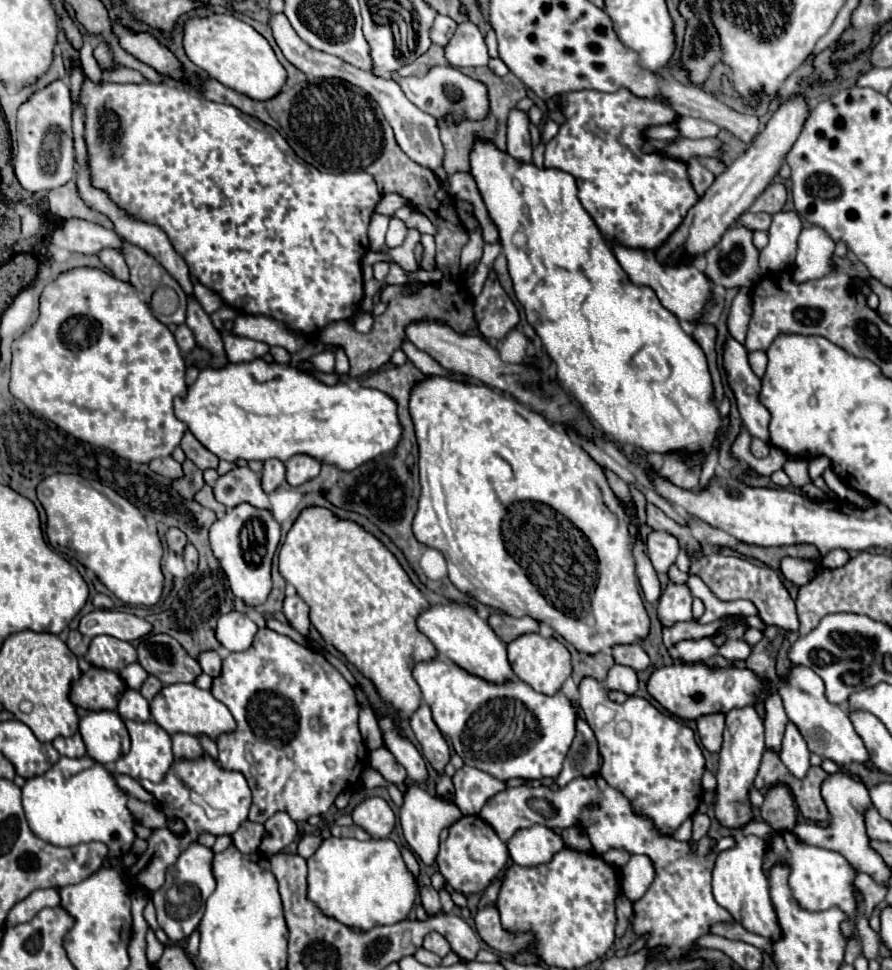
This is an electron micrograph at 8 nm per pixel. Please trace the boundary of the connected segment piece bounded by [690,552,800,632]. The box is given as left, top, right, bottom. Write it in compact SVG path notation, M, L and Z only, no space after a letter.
M714 552L710 556L702 556L698 560L692 560L690 574L700 576L706 582L706 586L714 592L714 596L724 600L724 602L738 600L738 598L750 600L758 608L758 616L762 618L764 624L778 626L786 632L798 632L800 620L798 620L796 608L794 608L794 600L790 598L780 576L772 568L756 566L756 564L750 564L750 560L724 556L724 554Z

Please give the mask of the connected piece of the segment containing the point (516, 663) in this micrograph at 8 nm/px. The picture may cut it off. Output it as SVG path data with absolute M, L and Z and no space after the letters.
M530 632L526 636L518 636L516 640L512 640L508 644L508 660L510 660L514 674L520 680L524 680L526 684L530 684L536 692L542 692L542 694L554 694L556 690L560 690L560 686L564 684L564 680L572 672L568 648L560 640L542 638L536 632Z

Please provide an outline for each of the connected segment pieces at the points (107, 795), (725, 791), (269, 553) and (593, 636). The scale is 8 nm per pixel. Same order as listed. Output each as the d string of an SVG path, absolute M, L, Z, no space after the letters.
M62 756L42 776L28 778L22 786L22 806L32 832L54 846L104 842L112 856L122 856L134 840L134 818L126 808L126 796L112 772L96 760Z
M734 708L726 714L724 744L720 750L720 768L718 768L718 786L716 786L716 818L728 826L738 828L752 818L748 790L752 788L754 776L760 766L764 746L764 724L754 708Z
M238 504L238 508L226 510L210 528L210 546L218 558L234 596L242 598L250 606L258 606L270 594L270 566L276 546L280 542L280 524L274 514L252 504Z
M426 376L412 386L410 392L410 416L418 440L418 466L420 466L420 484L422 496L418 502L418 512L414 518L414 536L444 554L448 562L448 576L456 588L466 594L472 594L482 604L504 610L510 616L530 616L550 624L566 642L574 644L578 652L596 654L610 650L614 644L632 644L648 636L648 614L644 610L642 598L636 588L636 568L634 556L630 556L628 544L628 524L626 514L619 500L611 490L602 466L590 458L590 454L570 438L566 430L554 428L548 420L512 396L502 396L498 390L486 384L472 384L466 380L450 380L446 376Z

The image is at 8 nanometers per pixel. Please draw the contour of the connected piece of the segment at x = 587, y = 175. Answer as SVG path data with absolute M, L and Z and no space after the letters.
M628 90L616 94L570 92L560 96L560 104L566 122L546 144L544 166L560 168L576 178L582 206L608 242L616 240L630 248L660 248L666 236L680 226L688 208L698 202L684 162L642 152L642 130L650 124L674 122L676 112L658 100L636 98Z

